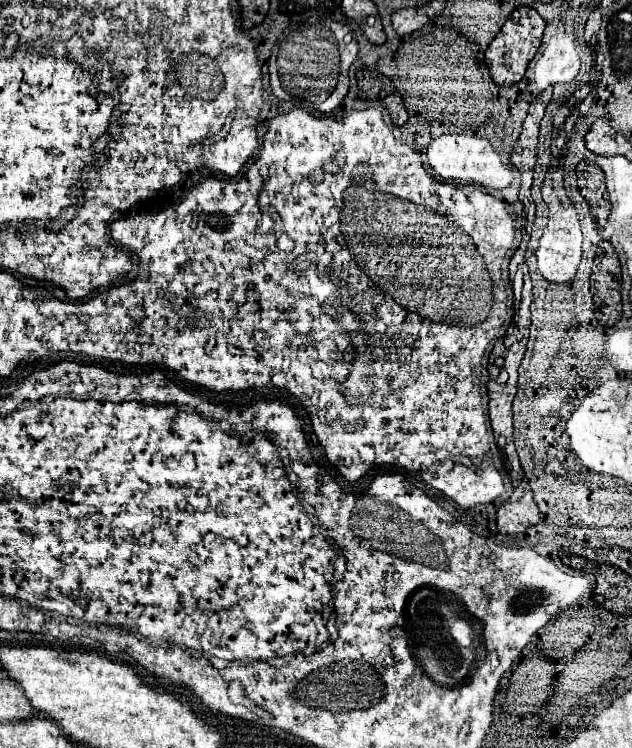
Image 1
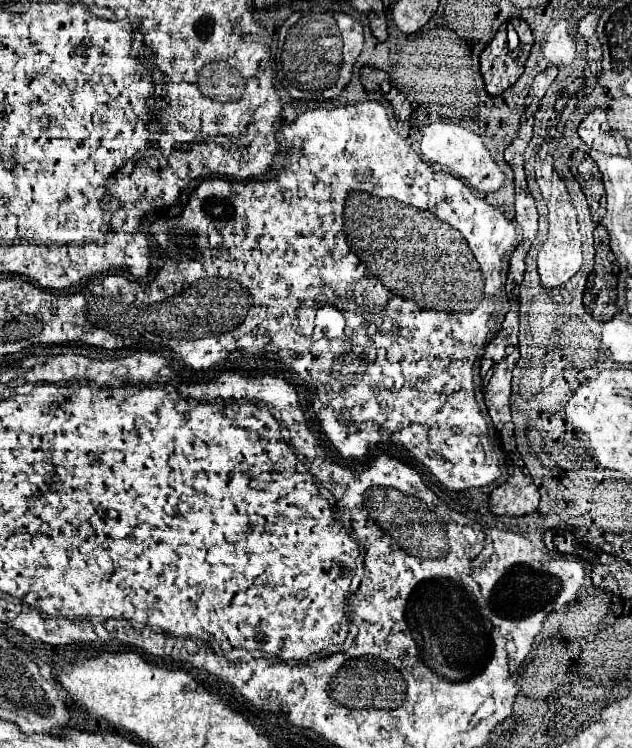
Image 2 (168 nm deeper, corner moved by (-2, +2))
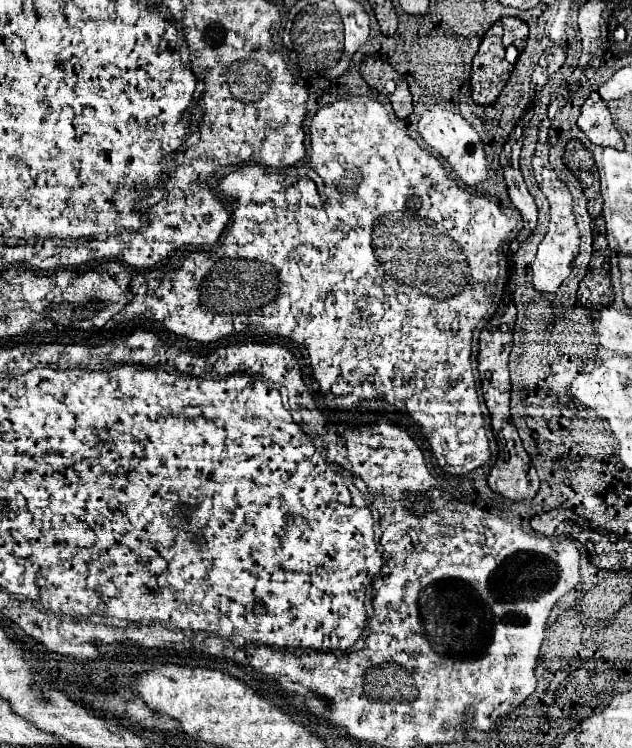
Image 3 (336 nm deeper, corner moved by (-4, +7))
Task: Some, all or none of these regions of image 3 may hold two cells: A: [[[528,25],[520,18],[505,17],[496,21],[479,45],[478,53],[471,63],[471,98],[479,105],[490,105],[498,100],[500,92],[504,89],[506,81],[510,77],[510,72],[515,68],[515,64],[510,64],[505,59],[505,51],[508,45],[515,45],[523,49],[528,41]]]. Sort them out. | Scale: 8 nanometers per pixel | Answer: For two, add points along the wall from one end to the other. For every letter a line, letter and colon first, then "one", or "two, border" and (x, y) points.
A: one

